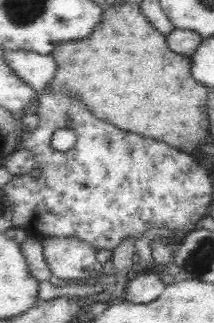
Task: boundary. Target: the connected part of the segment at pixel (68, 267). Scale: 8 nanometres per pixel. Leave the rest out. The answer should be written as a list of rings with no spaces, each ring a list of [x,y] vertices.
[[[40,236],[45,262],[55,277],[74,280],[89,279],[98,263],[96,250],[76,237]]]

